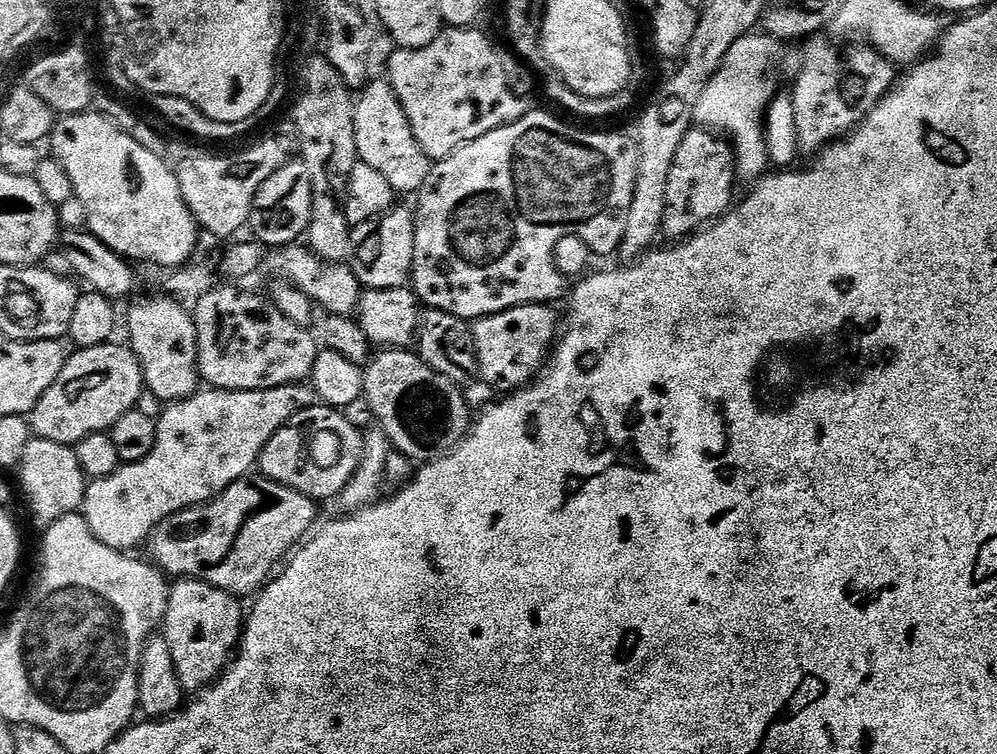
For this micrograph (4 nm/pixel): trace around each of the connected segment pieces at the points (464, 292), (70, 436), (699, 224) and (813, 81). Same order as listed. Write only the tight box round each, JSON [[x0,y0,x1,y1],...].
[[410,110,638,322],[30,342,145,446],[663,126,738,238],[790,38,898,154]]

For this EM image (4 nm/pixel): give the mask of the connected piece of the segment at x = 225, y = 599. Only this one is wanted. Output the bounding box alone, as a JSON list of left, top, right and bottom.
[162,578,246,694]

